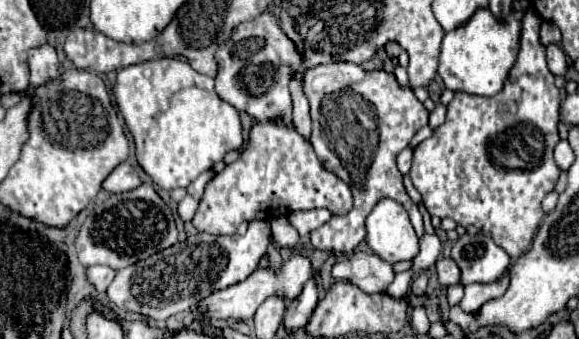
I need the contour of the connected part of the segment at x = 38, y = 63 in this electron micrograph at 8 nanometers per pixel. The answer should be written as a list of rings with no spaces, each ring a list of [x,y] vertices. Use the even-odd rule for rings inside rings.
[[[48,44],[30,50],[28,64],[30,64],[30,84],[26,90],[44,86],[48,80],[54,80],[60,76],[60,68],[54,68],[54,66],[58,66],[56,52]]]

